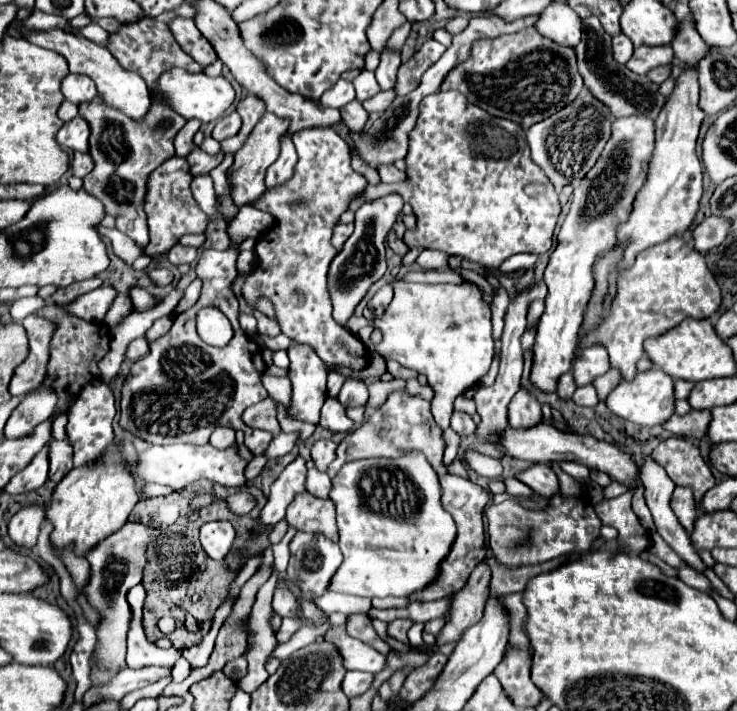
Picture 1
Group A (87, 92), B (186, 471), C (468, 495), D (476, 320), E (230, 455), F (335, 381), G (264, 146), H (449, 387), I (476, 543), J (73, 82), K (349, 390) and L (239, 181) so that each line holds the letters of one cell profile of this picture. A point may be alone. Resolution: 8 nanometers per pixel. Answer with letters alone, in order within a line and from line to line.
A J
B E
C I
D H
F
G L
K

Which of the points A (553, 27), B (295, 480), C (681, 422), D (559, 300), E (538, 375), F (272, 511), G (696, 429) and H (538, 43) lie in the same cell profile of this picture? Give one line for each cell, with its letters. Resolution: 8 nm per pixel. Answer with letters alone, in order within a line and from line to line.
A
B F
C G
D E
H

